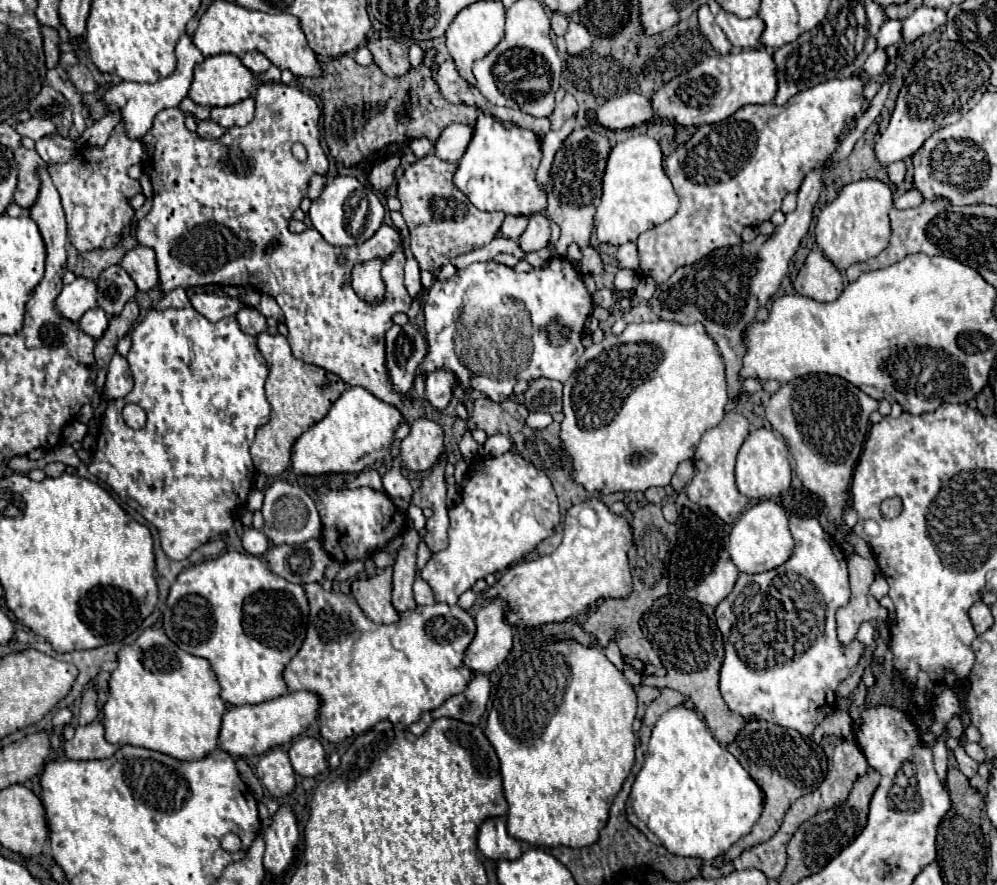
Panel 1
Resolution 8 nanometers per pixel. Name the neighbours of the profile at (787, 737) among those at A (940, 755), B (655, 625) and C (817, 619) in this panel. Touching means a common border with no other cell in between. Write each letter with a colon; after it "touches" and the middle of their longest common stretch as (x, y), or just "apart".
A: apart
B: touches (736, 736)
C: touches (781, 726)

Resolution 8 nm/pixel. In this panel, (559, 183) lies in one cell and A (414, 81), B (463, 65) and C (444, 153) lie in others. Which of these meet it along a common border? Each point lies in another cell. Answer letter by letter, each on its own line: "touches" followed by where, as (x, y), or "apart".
A: apart
B: apart
C: apart

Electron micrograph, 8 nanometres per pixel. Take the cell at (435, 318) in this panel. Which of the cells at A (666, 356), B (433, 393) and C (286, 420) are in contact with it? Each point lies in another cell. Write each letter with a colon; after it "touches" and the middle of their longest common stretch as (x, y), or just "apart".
A: touches (576, 366)
B: touches (449, 370)
C: apart

